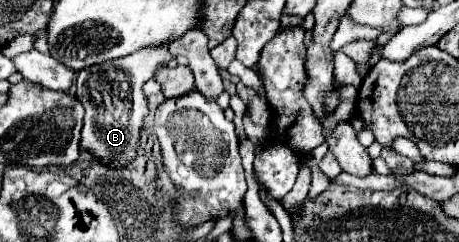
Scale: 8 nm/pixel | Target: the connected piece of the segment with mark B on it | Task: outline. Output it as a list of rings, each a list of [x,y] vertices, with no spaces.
[[[169,45],[141,49],[129,57],[107,61],[79,71],[77,99],[85,107],[81,147],[95,153],[103,163],[115,163],[121,167],[135,157],[135,149],[139,145],[139,131],[147,113],[147,101],[141,91],[141,85],[153,77],[159,65],[167,65],[167,61],[171,61],[167,47]]]

